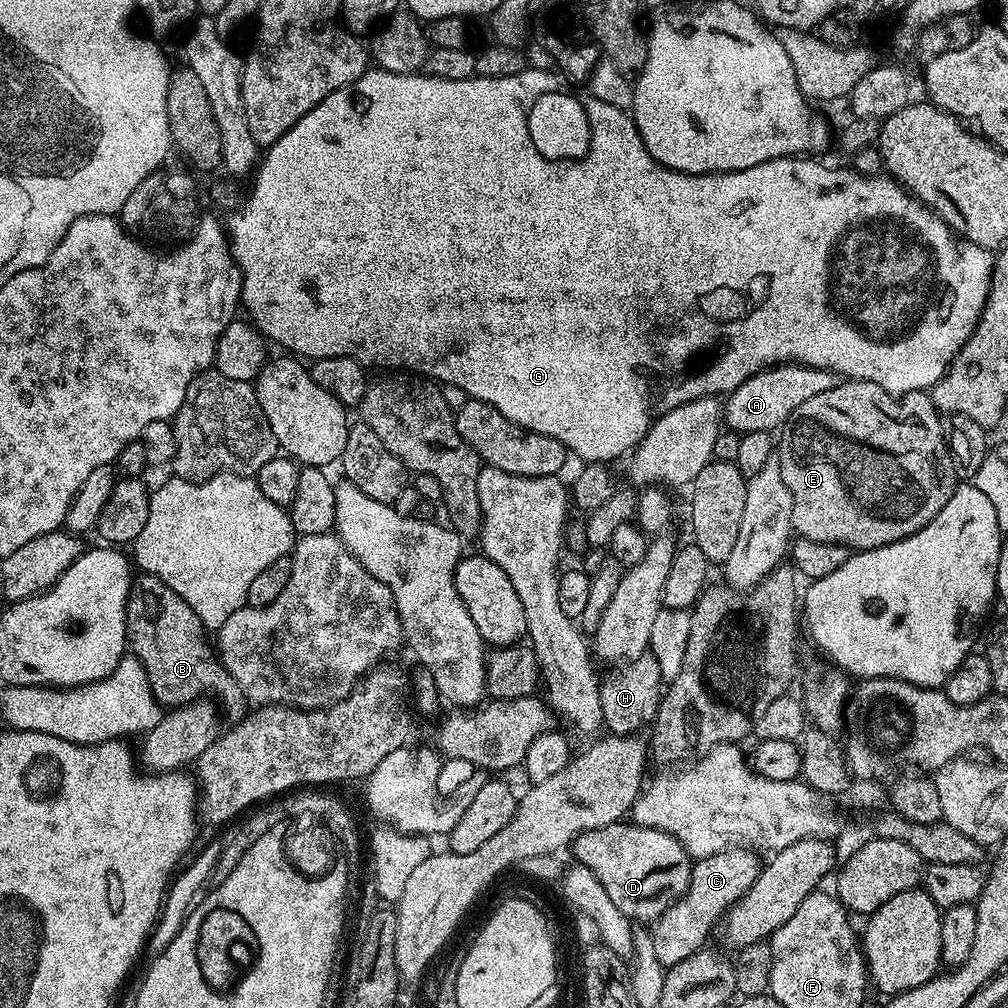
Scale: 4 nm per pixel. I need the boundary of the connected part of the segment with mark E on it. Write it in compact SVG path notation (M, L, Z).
M845 379L838 386L825 390L815 398L802 402L786 423L778 429L778 443L774 448L774 459L780 464L782 479L786 481L786 490L790 490L792 499L792 531L801 540L810 542L834 542L846 546L856 552L865 552L871 548L881 548L887 544L898 542L918 530L922 530L950 502L954 490L958 486L958 477L954 470L954 462L948 453L948 443L944 441L940 421L941 413L932 405L931 395L927 391L907 392L905 396L892 396L882 386L865 380Z

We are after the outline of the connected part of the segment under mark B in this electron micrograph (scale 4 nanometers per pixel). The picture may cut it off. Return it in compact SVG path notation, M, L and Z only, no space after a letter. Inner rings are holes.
M140 574L132 581L128 595L127 643L131 655L136 656L146 670L146 678L156 695L156 701L169 709L181 708L184 704L199 701L209 692L218 701L219 707L232 722L243 720L246 701L238 682L220 663L219 655L210 643L204 624L186 606L186 602L166 582L157 576Z

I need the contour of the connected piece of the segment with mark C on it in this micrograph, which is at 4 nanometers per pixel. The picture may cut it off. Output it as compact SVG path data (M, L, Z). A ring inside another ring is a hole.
M727 848L725 852L702 858L692 865L692 877L688 888L651 925L655 957L667 970L673 968L682 958L699 952L709 943L708 935L724 919L728 909L733 908L754 886L762 860L751 848ZM760 859L760 860L759 860Z

